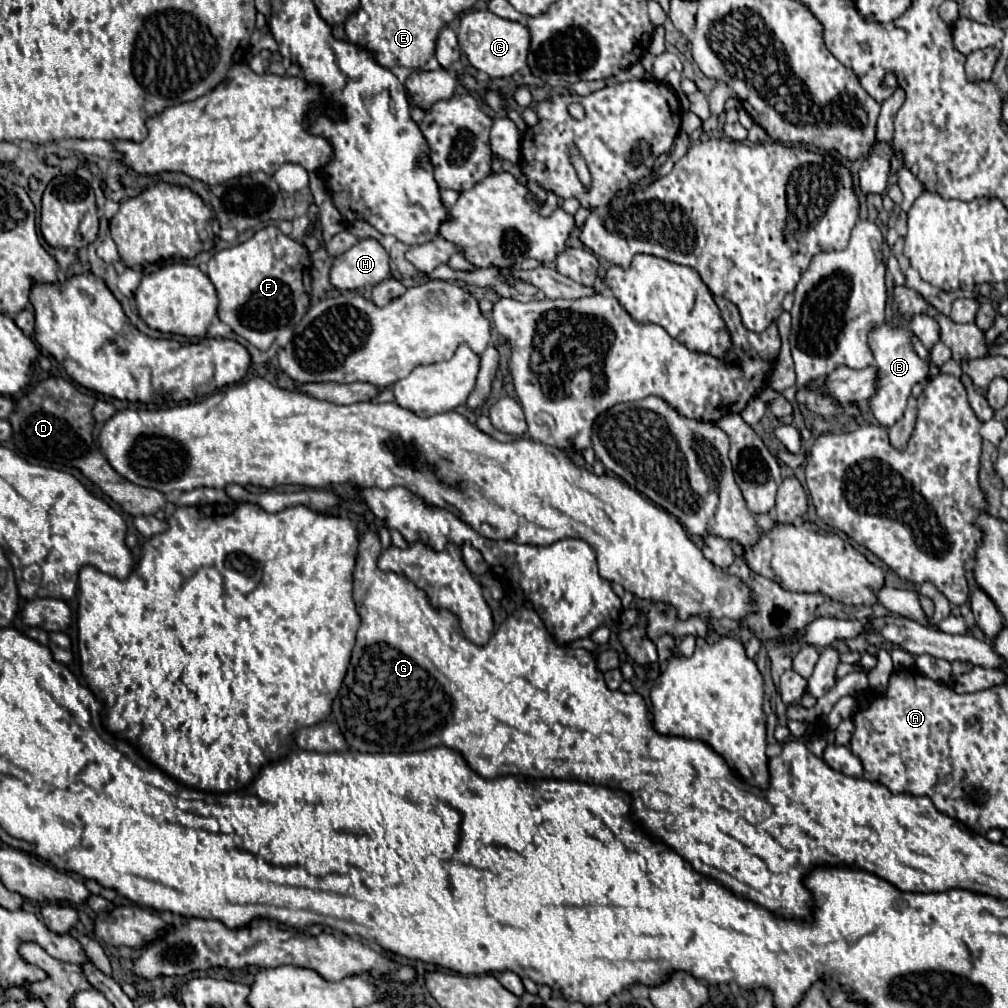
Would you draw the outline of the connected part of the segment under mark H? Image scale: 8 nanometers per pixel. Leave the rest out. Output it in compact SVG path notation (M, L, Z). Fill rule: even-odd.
M361 239L341 257L333 259L331 285L337 289L363 289L391 277L389 253L377 239Z

